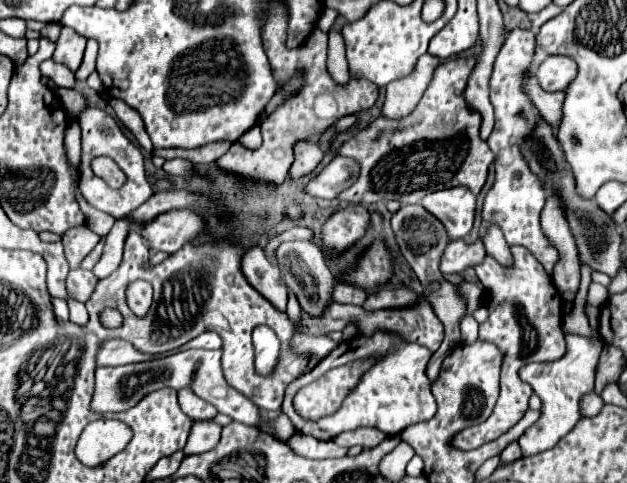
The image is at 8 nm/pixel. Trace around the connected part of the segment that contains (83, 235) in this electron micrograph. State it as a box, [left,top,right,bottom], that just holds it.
[62,226,102,268]

